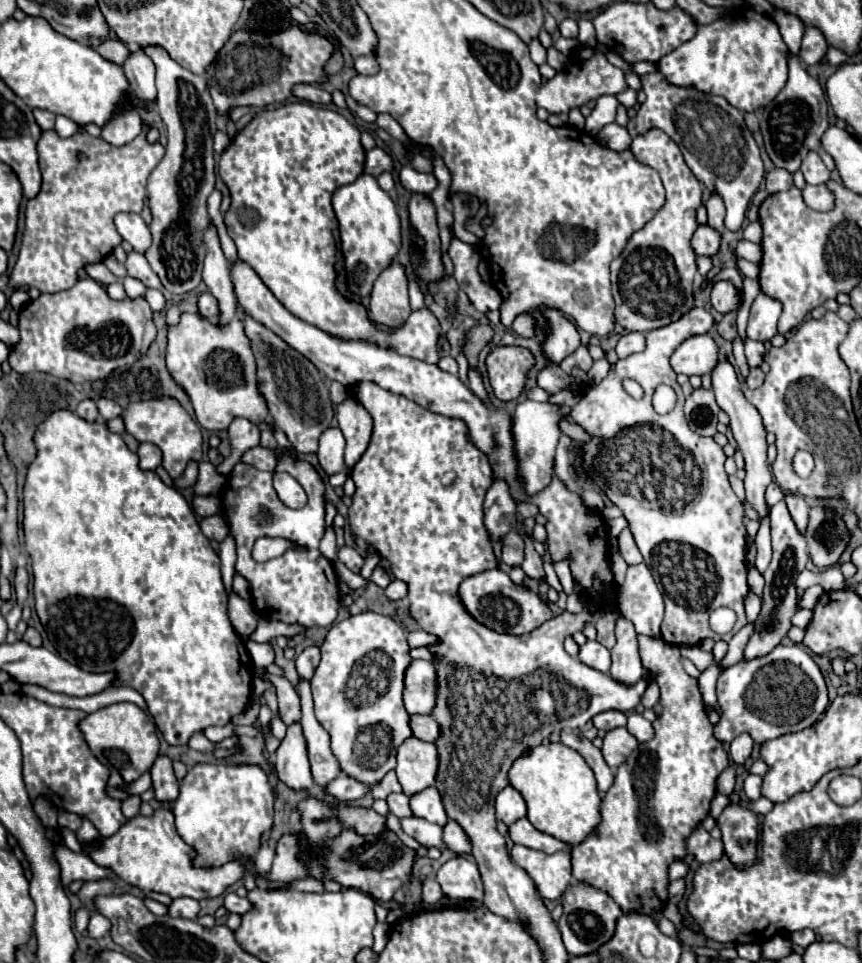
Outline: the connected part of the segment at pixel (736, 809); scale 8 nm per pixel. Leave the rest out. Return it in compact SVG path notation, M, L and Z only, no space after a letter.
M733 792L731 802L717 818L717 826L723 834L725 854L735 868L743 870L755 864L757 840L759 840L759 818L753 810L741 806L741 798Z

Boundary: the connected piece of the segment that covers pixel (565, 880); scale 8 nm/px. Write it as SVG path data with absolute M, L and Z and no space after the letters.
M513 846L511 858L531 876L541 898L559 900L571 884L571 856L567 850L545 854L523 846Z

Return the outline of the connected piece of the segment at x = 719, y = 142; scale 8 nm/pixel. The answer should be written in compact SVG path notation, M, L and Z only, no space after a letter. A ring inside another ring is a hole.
M661 72L645 74L641 76L641 82L647 98L641 104L637 116L629 120L629 134L635 138L651 128L659 128L669 134L679 144L687 166L697 178L713 176L713 190L723 196L723 202L727 206L725 228L731 232L739 230L743 226L749 202L765 176L759 148L745 126L743 114L727 104L727 100L723 100L721 96L711 96L695 88L675 88L673 84L667 84Z

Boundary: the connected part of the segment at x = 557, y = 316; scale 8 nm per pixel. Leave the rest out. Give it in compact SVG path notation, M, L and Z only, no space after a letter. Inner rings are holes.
M541 308L541 312L545 314L551 332L543 344L543 350L547 354L547 358L551 360L551 364L559 364L563 358L567 358L569 354L573 354L577 350L579 342L579 332L575 328L575 324L571 324L571 320L567 320L567 316L563 316L563 312L559 310L551 310L551 308Z

